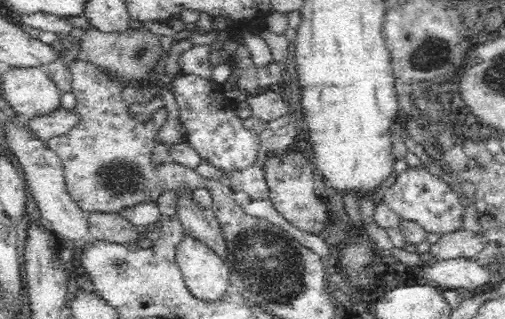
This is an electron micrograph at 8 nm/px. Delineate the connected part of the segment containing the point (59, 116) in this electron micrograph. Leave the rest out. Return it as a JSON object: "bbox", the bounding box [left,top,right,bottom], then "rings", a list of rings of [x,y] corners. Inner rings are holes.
{"bbox":[28,107,81,141],"rings":[[[60,107],[50,112],[49,116],[30,119],[28,126],[38,138],[50,141],[52,138],[69,134],[81,121],[81,115],[76,109]]]}

